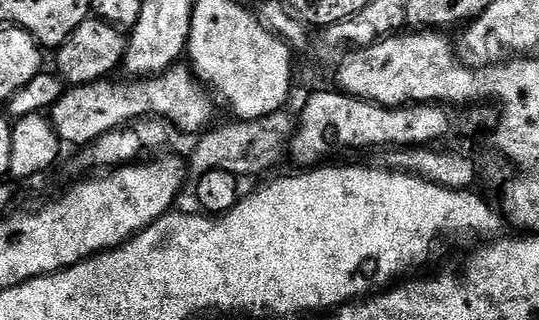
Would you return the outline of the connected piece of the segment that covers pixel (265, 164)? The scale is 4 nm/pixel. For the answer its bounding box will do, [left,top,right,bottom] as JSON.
[187,110,297,180]

